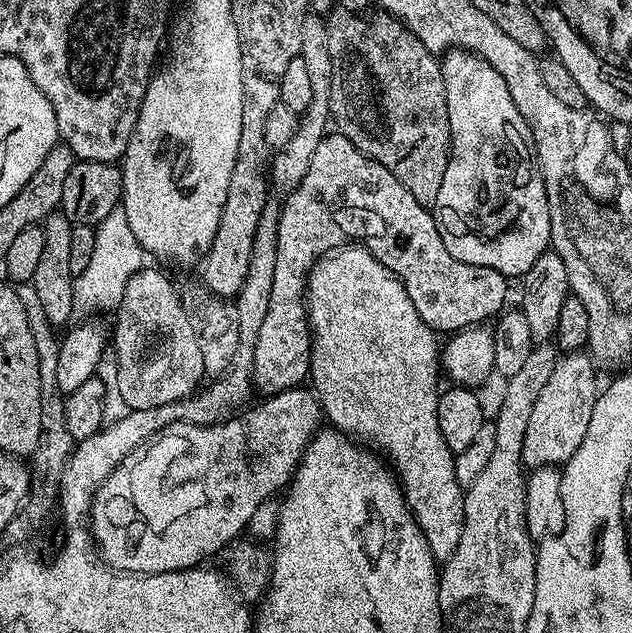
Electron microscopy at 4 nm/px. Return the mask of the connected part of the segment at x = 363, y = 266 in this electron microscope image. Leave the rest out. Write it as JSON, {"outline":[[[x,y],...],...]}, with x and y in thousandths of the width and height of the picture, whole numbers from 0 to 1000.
{"outline":[[[538,390],[530,397],[508,406],[506,411],[502,412],[500,420],[494,423],[494,430],[487,434],[484,487],[487,490],[487,518],[494,528],[494,556],[491,559],[491,608],[498,619],[502,633],[506,635],[506,645],[511,657],[516,660],[517,670],[524,673],[524,676],[549,687],[552,692],[562,694],[565,698],[578,700],[576,697],[584,697],[584,700],[589,703],[603,703],[603,706],[614,714],[614,722],[617,727],[620,727],[622,735],[619,735],[619,739],[623,742],[625,752],[630,755],[630,765],[639,780],[641,791],[646,795],[647,804],[652,807],[652,817],[658,821],[658,829],[665,836],[665,844],[677,855],[680,870],[684,872],[685,880],[690,882],[691,888],[701,889],[707,886],[712,877],[718,877],[718,864],[725,864],[725,852],[731,852],[731,833],[734,831],[736,774],[729,771],[728,765],[725,763],[725,757],[720,755],[720,720],[712,712],[712,706],[706,706],[706,700],[699,694],[699,681],[693,681],[693,630],[696,629],[696,621],[693,619],[693,613],[690,615],[690,589],[693,596],[693,578],[699,570],[699,551],[695,543],[690,547],[690,537],[693,537],[691,528],[676,513],[676,510],[671,509],[671,506],[665,502],[661,491],[655,491],[655,479],[649,479],[649,466],[642,466],[639,450],[631,444],[631,441],[620,436],[620,433],[608,423],[608,419],[604,415],[598,415],[598,409],[592,409],[592,403],[574,390]]]}

